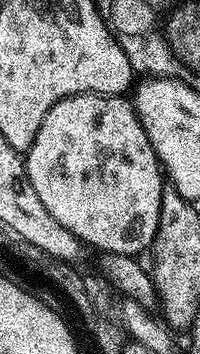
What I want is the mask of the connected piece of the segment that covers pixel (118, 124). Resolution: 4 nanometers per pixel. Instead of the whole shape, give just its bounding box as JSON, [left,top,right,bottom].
[26,92,166,256]

